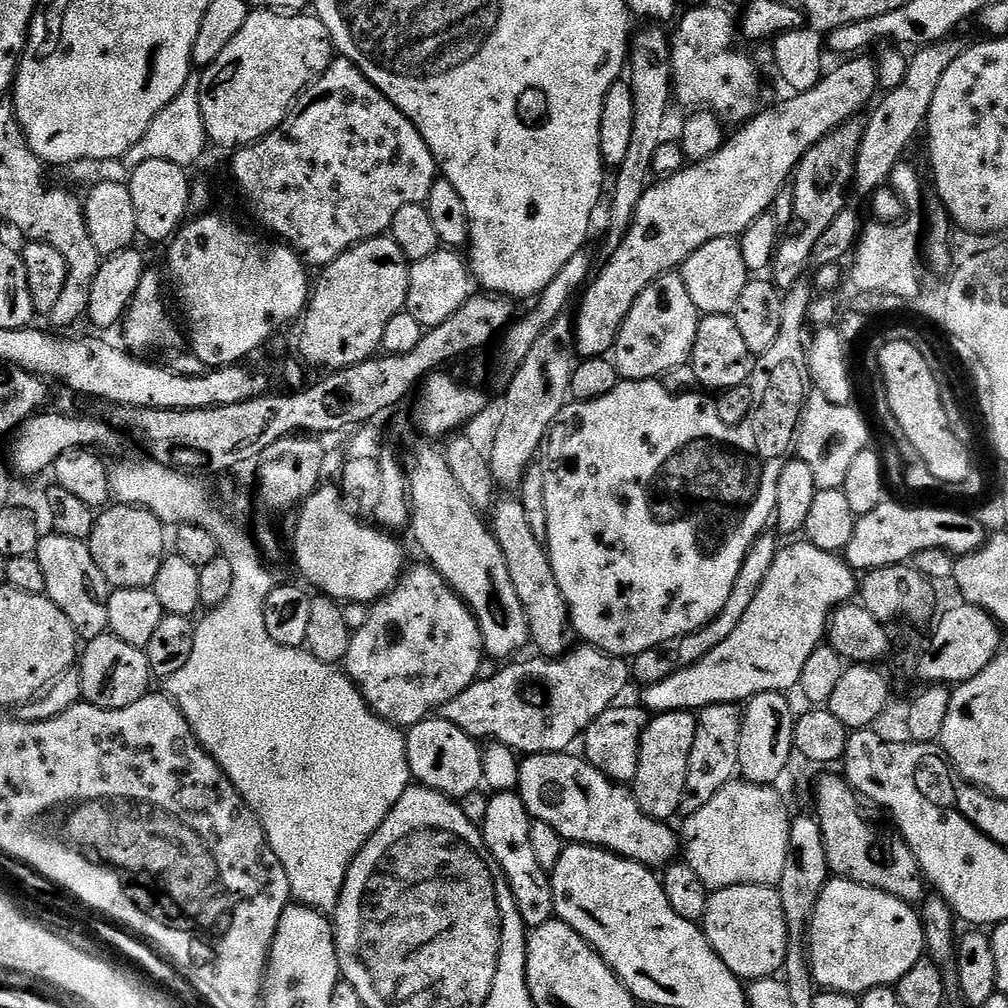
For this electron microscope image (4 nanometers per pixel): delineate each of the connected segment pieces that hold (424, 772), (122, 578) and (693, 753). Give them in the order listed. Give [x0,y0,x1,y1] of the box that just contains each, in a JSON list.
[[406,718,483,802],[86,503,166,588],[679,704,741,816]]

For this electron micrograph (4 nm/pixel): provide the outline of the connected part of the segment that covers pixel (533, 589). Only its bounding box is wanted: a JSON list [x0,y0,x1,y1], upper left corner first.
[490,495,574,657]

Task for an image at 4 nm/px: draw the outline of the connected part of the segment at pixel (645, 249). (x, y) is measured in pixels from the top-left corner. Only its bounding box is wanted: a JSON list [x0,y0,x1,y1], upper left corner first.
[574,54,878,357]

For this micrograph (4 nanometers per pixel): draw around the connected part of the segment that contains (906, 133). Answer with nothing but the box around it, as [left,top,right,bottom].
[854,38,962,198]

